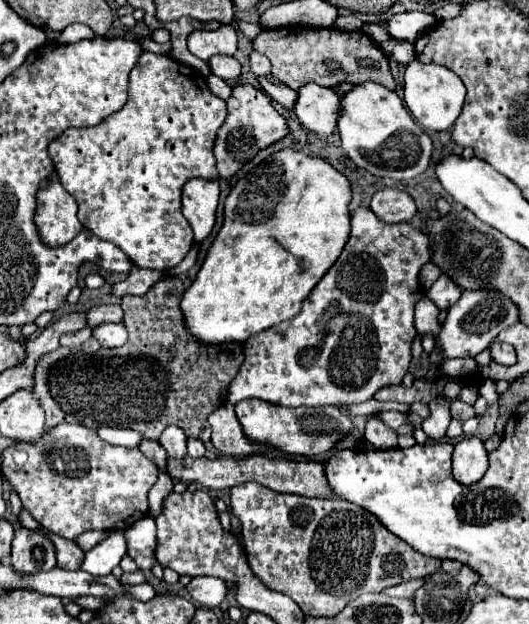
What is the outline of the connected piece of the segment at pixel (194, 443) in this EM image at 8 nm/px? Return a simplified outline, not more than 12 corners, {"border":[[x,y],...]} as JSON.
{"border":[[189,437],[189,457],[203,457],[205,445],[201,439]]}

